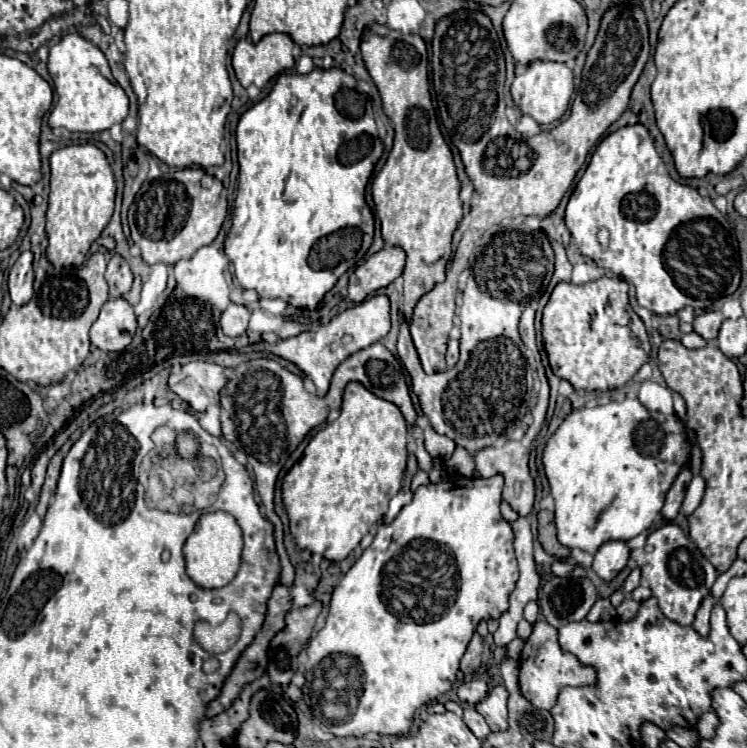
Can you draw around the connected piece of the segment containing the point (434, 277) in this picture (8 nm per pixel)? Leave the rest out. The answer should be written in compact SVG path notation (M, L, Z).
M370 25L362 33L362 57L366 63L366 69L376 83L382 103L384 103L384 113L394 125L394 147L388 155L388 161L384 169L374 177L372 183L372 199L376 203L378 217L382 221L382 237L388 245L398 245L406 251L406 267L404 267L404 305L402 313L406 319L412 317L412 309L418 303L418 299L428 293L438 281L444 281L444 269L446 263L452 255L450 241L452 233L458 227L464 209L460 201L460 181L456 175L456 165L452 159L452 151L448 143L444 141L444 135L440 133L438 121L436 121L436 111L432 107L430 99L430 81L428 81L428 53L426 53L426 43L422 41L420 35L404 35L392 29L386 29L386 25Z

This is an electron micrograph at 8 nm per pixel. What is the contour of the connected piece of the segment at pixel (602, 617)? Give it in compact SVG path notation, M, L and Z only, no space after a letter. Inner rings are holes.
M598 599L598 601L592 605L590 613L586 615L588 621L610 621L610 619L614 619L614 617L616 617L616 609L612 607L610 599Z

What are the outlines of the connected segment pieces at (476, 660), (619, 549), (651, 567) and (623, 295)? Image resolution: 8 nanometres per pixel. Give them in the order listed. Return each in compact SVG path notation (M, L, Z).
M474 633L474 637L470 639L470 645L460 661L460 669L464 675L472 675L478 667L480 667L480 657L482 657L482 637Z
M608 541L594 555L592 569L604 581L612 581L628 563L630 547L624 541Z
M668 523L652 531L646 541L646 547L632 551L632 559L642 569L642 579L658 599L662 613L670 621L676 621L680 625L692 625L694 613L698 611L700 601L710 593L718 571L710 565L710 561L706 561L706 557L702 557L690 537L678 525Z
M612 277L584 285L558 283L544 307L542 337L552 371L574 389L608 391L622 387L650 359L648 333L630 307L628 285Z

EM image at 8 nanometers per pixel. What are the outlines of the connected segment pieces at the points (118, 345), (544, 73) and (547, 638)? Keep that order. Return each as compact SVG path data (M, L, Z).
M122 297L110 299L90 329L90 343L100 351L122 351L130 345L134 331L136 315L132 305Z
M534 61L528 69L518 75L512 83L512 99L520 107L522 113L532 115L538 123L554 123L562 119L570 105L570 97L574 91L574 73L566 63L554 61Z
M544 619L534 623L532 635L526 639L524 649L520 653L520 673L518 673L518 685L520 693L536 707L536 709L552 709L560 689L564 687L580 687L580 685L592 685L596 681L596 673L592 667L584 667L578 663L578 659L570 653L564 653L558 645L558 631L546 623Z

